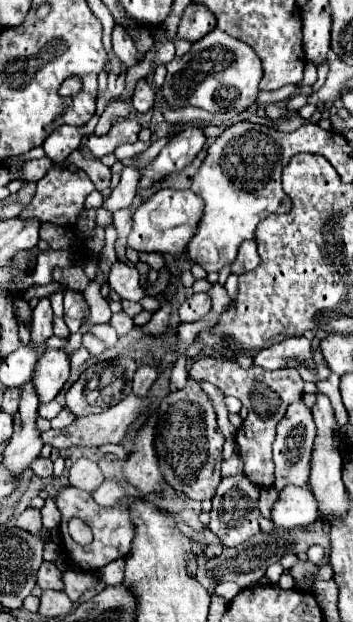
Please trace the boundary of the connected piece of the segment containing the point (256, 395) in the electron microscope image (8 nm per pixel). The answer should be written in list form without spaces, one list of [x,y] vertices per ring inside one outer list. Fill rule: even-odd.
[[[200,357],[190,369],[190,377],[196,381],[208,381],[216,385],[218,389],[222,389],[224,395],[234,395],[244,403],[244,407],[248,407],[248,417],[236,435],[238,453],[244,459],[244,475],[258,487],[264,489],[272,487],[274,485],[272,443],[276,439],[276,425],[282,421],[290,401],[302,397],[304,381],[298,369],[266,371],[254,365],[248,369],[240,369],[236,361],[224,361],[218,357]]]

